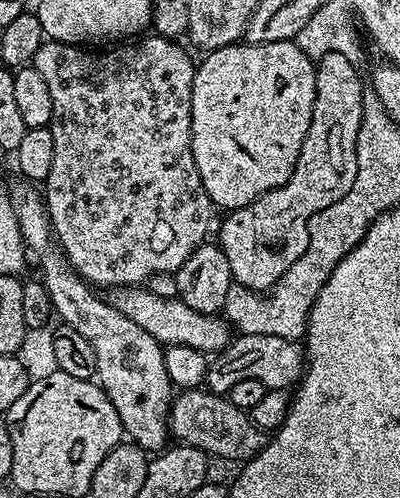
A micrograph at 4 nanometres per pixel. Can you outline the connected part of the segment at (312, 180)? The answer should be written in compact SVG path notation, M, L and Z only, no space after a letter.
M328 53L317 60L316 101L312 105L312 121L308 125L308 133L304 137L304 145L300 149L300 157L292 169L292 177L284 185L271 191L265 191L260 198L252 201L247 207L236 207L222 223L218 231L217 246L222 248L224 257L228 257L228 265L233 282L239 287L246 287L252 293L266 293L271 287L296 265L296 261L308 249L308 225L310 218L328 205L336 205L352 189L352 181L356 181L356 137L362 124L362 100L364 79L358 76L354 68L355 60L349 55Z

